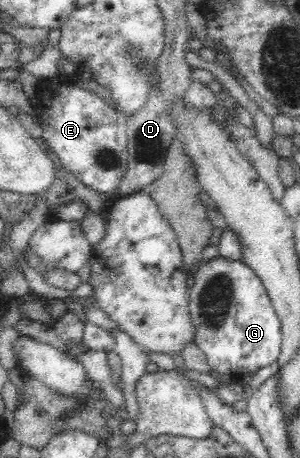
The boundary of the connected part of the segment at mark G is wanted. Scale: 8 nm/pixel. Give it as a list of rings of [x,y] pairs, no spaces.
[[[214,257],[204,261],[192,274],[193,286],[189,289],[190,316],[196,329],[196,344],[207,356],[209,365],[224,375],[256,373],[278,360],[282,346],[281,322],[261,279],[243,261],[229,261],[224,257]]]

